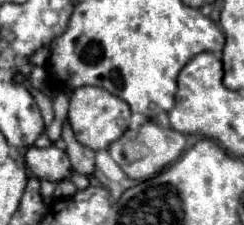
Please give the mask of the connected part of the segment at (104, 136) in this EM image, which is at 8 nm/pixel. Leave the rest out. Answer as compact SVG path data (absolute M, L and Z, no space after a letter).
M81 86L73 90L71 104L69 104L69 124L75 132L77 142L81 142L83 146L95 152L107 150L109 144L113 144L113 140L119 140L123 136L123 132L129 126L129 116L131 116L129 106L121 98L113 96L111 92L105 92L105 88Z

